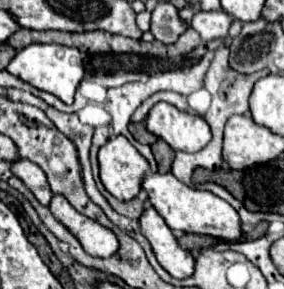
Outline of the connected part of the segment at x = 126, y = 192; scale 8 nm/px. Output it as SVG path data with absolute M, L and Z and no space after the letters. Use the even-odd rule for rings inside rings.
M122 135L112 137L98 153L100 179L116 199L130 201L140 193L142 179L150 169L148 161Z

